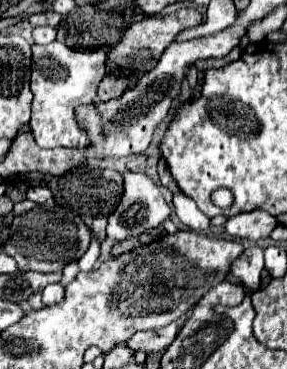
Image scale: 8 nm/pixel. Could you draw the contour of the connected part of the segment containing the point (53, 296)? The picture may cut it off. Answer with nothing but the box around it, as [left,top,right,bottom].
[42,283,64,305]

